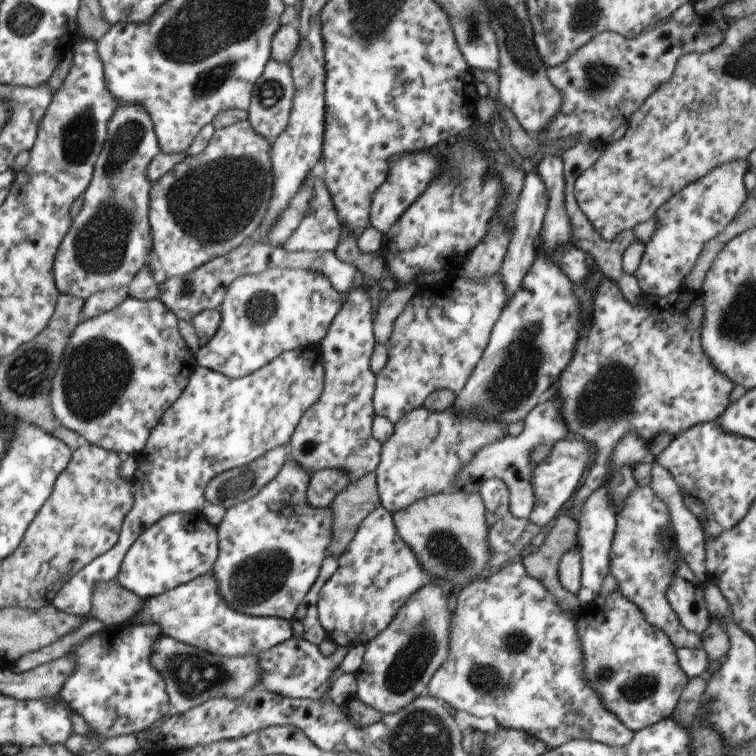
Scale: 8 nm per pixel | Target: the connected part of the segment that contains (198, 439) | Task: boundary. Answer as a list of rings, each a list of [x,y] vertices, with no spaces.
[[[317,346],[298,347],[291,351],[284,351],[266,366],[239,379],[231,379],[222,373],[197,367],[190,375],[184,394],[165,412],[164,418],[160,419],[157,426],[153,428],[144,450],[134,456],[138,463],[137,472],[132,478],[136,502],[133,504],[134,508],[125,516],[121,528],[122,540],[117,540],[114,546],[105,552],[106,556],[100,555],[92,563],[82,567],[82,570],[57,592],[52,600],[53,605],[70,615],[88,616],[92,610],[93,590],[96,590],[98,584],[116,580],[124,555],[142,532],[166,515],[202,512],[204,502],[206,502],[206,485],[216,475],[246,466],[269,450],[288,447],[300,419],[310,406],[318,402],[324,388],[324,375],[323,360],[320,348]]]

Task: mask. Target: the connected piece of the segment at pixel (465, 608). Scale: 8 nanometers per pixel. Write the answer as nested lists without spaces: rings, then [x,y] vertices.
[[[520,560],[508,563],[500,569],[480,576],[479,579],[474,579],[471,583],[468,582],[464,588],[454,593],[454,602],[453,619],[449,626],[449,655],[445,658],[445,662],[438,667],[438,670],[434,672],[427,688],[427,692],[435,699],[452,706],[454,710],[465,710],[474,716],[478,716],[478,718],[486,718],[488,715],[494,716],[500,726],[529,732],[532,736],[542,740],[549,749],[570,742],[572,739],[590,739],[611,747],[623,747],[632,740],[633,730],[630,730],[614,713],[605,708],[601,697],[597,695],[594,689],[589,687],[589,681],[582,674],[582,658],[585,660],[585,657],[581,648],[581,638],[577,635],[575,621],[577,610],[572,613],[564,611],[557,604],[553,594],[550,594],[539,580],[529,575]]]

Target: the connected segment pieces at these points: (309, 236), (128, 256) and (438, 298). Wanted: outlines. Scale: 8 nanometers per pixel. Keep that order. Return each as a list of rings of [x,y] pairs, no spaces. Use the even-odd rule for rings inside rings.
[[[316,178],[307,215],[282,246],[285,251],[334,251],[344,227],[338,218],[325,182]]]
[[[120,103],[114,111],[107,128],[107,137],[102,150],[100,151],[98,160],[96,161],[93,177],[91,178],[88,188],[82,195],[83,205],[78,216],[72,217],[72,229],[66,237],[66,244],[62,244],[62,252],[58,251],[58,268],[53,268],[53,272],[58,272],[58,286],[62,288],[62,295],[78,297],[79,299],[88,299],[90,295],[106,290],[114,290],[118,287],[128,286],[130,281],[136,276],[136,273],[146,264],[150,262],[150,256],[153,250],[153,234],[152,225],[149,223],[149,208],[151,202],[151,192],[154,186],[150,182],[147,174],[148,166],[154,158],[161,152],[160,141],[157,139],[156,127],[149,112],[136,103]]]
[[[500,271],[484,281],[470,281],[460,277],[459,274],[456,277],[450,276],[446,281],[446,284],[440,286],[438,280],[436,286],[419,284],[418,288],[413,288],[411,299],[394,321],[387,347],[388,360],[386,366],[375,377],[373,394],[375,414],[388,418],[393,425],[405,414],[421,407],[431,392],[448,389],[457,394],[466,386],[484,349],[488,346],[494,324],[507,305],[508,298]]]

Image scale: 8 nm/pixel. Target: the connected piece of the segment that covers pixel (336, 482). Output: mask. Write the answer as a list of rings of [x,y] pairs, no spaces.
[[[323,468],[312,474],[308,488],[307,501],[313,507],[330,506],[334,497],[342,492],[351,481],[344,469]]]

